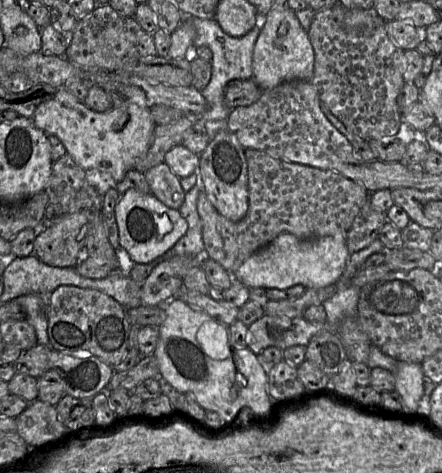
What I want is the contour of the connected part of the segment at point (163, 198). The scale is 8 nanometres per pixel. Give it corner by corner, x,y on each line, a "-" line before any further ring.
157,164
144,174
151,193
157,199
173,209
179,209
182,206
186,191
180,183
180,177
174,174
167,164

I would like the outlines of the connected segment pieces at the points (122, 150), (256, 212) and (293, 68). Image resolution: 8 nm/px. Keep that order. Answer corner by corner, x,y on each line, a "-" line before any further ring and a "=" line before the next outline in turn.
65,88
41,102
31,118
36,128
47,135
56,136
65,146
67,154
81,168
109,174
116,184
132,170
135,162
149,149
156,127
150,108
127,102
119,108
97,112
77,99
=
245,149
245,157
248,168
249,207
243,219
229,220
209,201
204,191
198,196
197,210
202,222
205,257
217,261
233,273
252,254
282,233
290,233
300,239
343,236
346,241
346,235
355,217
369,200
370,192
364,186
338,172
285,161
258,149
=
284,3
269,12
256,40
253,51
252,80
263,90
270,90
284,82
312,80
315,53
308,32
301,26
296,11

